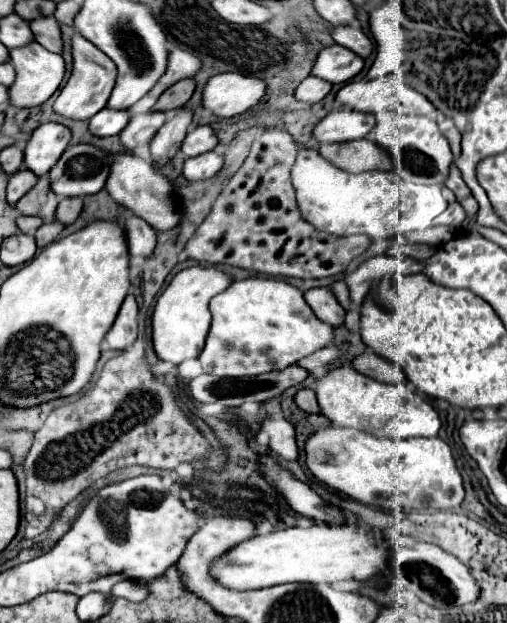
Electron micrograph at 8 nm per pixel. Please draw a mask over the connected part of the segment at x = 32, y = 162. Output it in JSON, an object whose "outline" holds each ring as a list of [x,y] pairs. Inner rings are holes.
{"outline":[[[44,123],[34,129],[24,149],[26,167],[40,175],[46,175],[60,159],[60,153],[70,145],[70,129],[60,123]]]}

